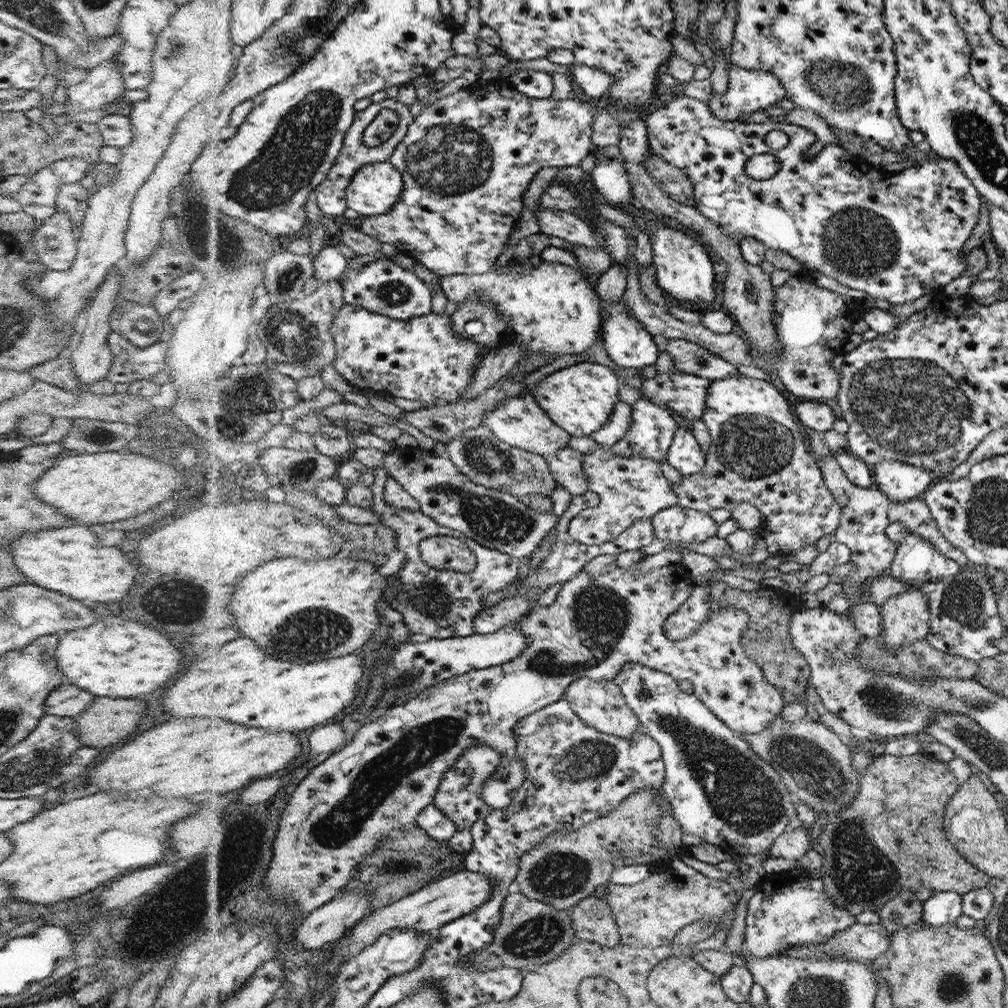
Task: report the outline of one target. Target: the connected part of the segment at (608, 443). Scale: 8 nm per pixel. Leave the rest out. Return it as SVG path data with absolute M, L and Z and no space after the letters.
M619 401L617 402L616 409L613 410L612 417L609 418L607 424L605 424L603 428L590 434L590 437L604 447L611 447L627 436L632 421L633 408L631 404Z

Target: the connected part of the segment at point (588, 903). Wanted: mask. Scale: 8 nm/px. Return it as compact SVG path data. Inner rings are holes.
M596 892L577 902L569 915L577 939L608 948L621 943L611 906L605 901L602 892Z

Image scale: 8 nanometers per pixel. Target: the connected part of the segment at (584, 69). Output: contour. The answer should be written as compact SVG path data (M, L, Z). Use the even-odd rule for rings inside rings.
M574 64L568 72L572 82L586 98L600 100L604 98L607 88L614 82L611 74L586 65Z

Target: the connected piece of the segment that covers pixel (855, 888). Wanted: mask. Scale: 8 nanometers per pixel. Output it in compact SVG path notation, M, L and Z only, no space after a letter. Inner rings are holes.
M926 752L906 756L883 754L874 757L859 784L859 796L852 806L833 815L828 824L824 823L824 829L816 840L823 850L821 870L827 897L835 906L857 915L864 910L879 911L886 902L905 890L918 891L924 888L963 895L987 886L990 877L970 864L951 845L945 833L943 820L946 806L959 789L959 780L951 773L948 763Z

